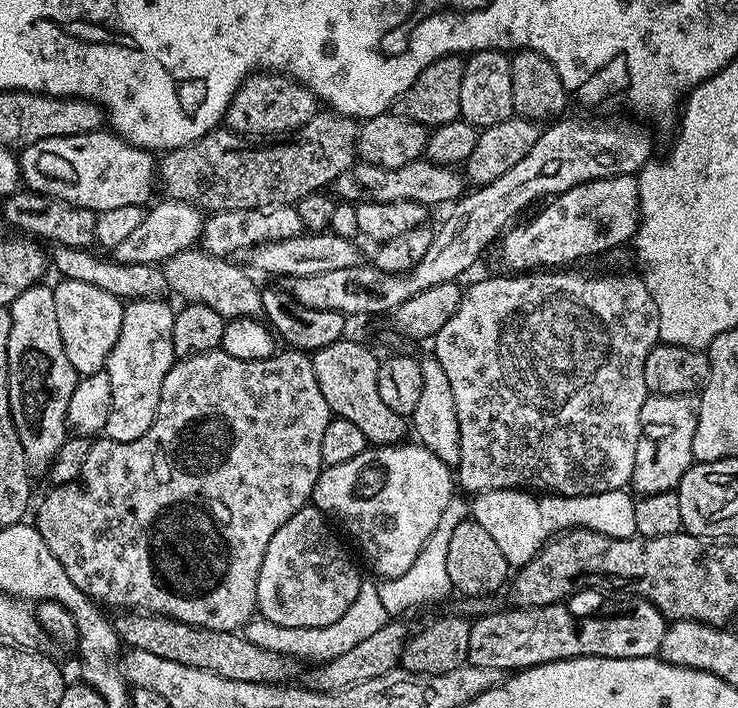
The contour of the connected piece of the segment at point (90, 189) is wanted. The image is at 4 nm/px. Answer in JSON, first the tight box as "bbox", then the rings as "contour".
{"bbox":[19,130,158,214],"contour":[[[111,130],[87,132],[77,136],[55,136],[42,142],[19,149],[20,179],[23,187],[30,192],[41,192],[59,200],[82,206],[97,214],[114,210],[118,206],[144,206],[153,199],[154,181],[158,176],[158,164],[153,153],[145,148],[127,144],[121,136]]]}

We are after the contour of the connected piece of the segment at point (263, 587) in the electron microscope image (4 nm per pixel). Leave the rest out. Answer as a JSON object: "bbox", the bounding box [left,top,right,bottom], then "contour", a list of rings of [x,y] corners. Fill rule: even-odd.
{"bbox":[256,506,362,628],"contour":[[[315,506],[299,508],[278,526],[258,570],[256,607],[263,619],[274,622],[274,626],[321,628],[338,622],[350,610],[350,602],[358,598],[362,573],[331,527],[329,517]]]}

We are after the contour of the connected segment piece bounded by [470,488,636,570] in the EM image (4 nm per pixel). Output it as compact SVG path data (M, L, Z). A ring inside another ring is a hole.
M503 488L479 493L471 501L470 516L494 538L509 569L518 570L526 562L530 562L533 554L539 552L553 536L570 528L594 530L598 534L606 534L611 540L636 535L635 505L633 493L623 488L585 496L537 494L520 488Z

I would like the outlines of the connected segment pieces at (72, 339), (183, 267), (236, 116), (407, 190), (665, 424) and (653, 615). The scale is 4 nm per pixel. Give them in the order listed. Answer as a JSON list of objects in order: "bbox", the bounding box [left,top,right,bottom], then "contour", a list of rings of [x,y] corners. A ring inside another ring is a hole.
[{"bbox":[52,279,125,376],"contour":[[[61,279],[59,283],[52,288],[54,310],[58,313],[58,330],[62,334],[62,346],[66,350],[66,358],[70,358],[70,366],[74,366],[80,376],[105,371],[110,350],[114,350],[114,342],[118,342],[118,334],[122,330],[125,301],[86,282]]]},{"bbox":[163,250,264,321],"contour":[[[189,250],[174,254],[174,258],[170,258],[163,265],[163,269],[169,289],[173,293],[176,291],[181,296],[181,301],[210,306],[210,310],[218,310],[218,314],[222,314],[225,321],[239,316],[259,317],[264,310],[260,297],[261,285],[258,286],[252,281],[253,273],[247,267],[239,268],[232,263],[236,262],[222,256],[211,256],[203,250]]]},{"bbox":[223,70,317,138],"contour":[[[260,70],[240,83],[240,89],[234,94],[223,123],[227,131],[235,132],[237,136],[280,138],[283,137],[280,136],[283,132],[292,132],[295,128],[296,131],[304,129],[306,122],[310,122],[310,118],[314,118],[317,111],[317,98],[305,84],[300,84],[291,76],[271,70]]]},{"bbox":[334,158,466,206],"contour":[[[421,158],[397,168],[383,168],[382,166],[357,162],[342,174],[338,174],[338,178],[334,182],[335,188],[337,192],[335,195],[344,202],[359,202],[361,204],[418,202],[425,206],[433,206],[432,204],[448,206],[464,195],[466,180],[455,167],[446,164],[433,164],[431,160]]]},{"bbox":[630,396,697,496],"contour":[[[653,396],[642,406],[638,450],[634,450],[634,470],[630,481],[633,493],[640,496],[671,492],[680,485],[682,474],[694,461],[694,430],[697,401],[692,396]]]},{"bbox":[467,599,669,674],"contour":[[[629,599],[629,604],[620,604],[616,609],[608,608],[597,616],[575,616],[567,603],[547,604],[537,608],[508,606],[505,612],[493,610],[485,616],[471,621],[470,650],[467,663],[474,666],[490,666],[512,674],[521,668],[533,668],[555,660],[569,660],[579,656],[601,656],[602,658],[646,658],[656,656],[662,646],[662,634],[666,634],[669,621],[648,600]]]}]

